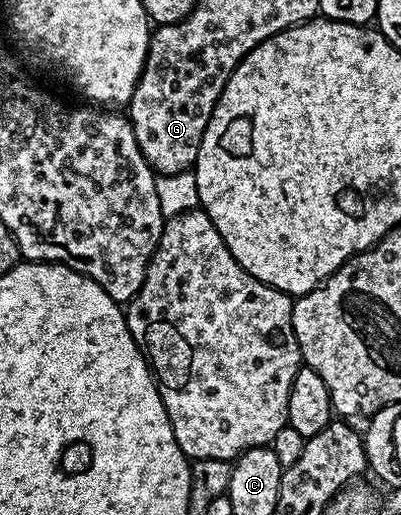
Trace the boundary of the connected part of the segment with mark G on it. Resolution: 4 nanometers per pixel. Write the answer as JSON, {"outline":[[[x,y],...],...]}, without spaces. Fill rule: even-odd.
{"outline":[[[189,16],[179,23],[158,25],[149,38],[149,50],[139,83],[127,106],[127,116],[133,125],[135,139],[142,155],[158,174],[184,173],[197,164],[199,147],[207,131],[215,103],[238,63],[242,53],[217,53],[217,41],[189,41]]]}

